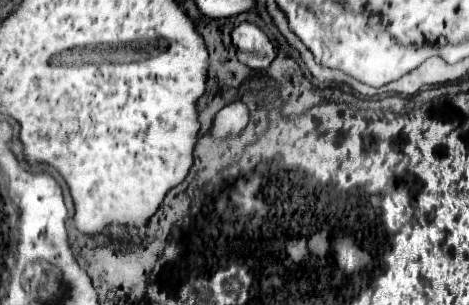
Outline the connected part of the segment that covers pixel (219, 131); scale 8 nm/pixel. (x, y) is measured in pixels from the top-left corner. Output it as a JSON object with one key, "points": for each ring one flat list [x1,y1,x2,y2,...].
{"points":[[232,102,214,120,214,138,236,136,248,124,248,106,244,102]]}

